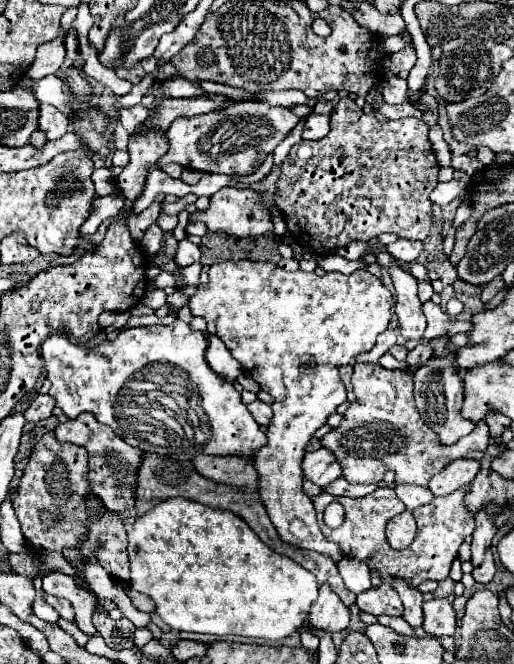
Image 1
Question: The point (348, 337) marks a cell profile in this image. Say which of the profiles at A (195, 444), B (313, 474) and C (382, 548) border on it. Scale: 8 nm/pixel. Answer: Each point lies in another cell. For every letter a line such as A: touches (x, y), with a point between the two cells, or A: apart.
A: touches (262, 448)
B: touches (301, 466)
C: touches (321, 529)

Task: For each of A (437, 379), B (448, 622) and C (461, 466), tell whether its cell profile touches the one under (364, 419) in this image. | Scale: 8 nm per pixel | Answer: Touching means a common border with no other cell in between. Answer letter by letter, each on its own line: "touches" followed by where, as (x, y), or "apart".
A: touches (426, 422)
B: apart
C: touches (444, 467)

